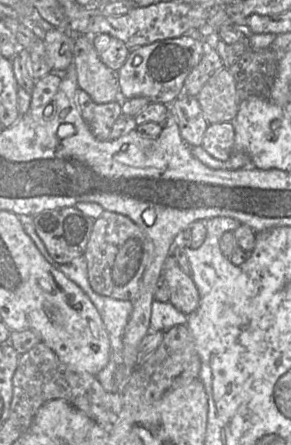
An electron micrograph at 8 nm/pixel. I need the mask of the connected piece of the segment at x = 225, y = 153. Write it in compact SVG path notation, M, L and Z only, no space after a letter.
M231 122L209 124L201 146L212 157L225 161L235 154L235 131Z

